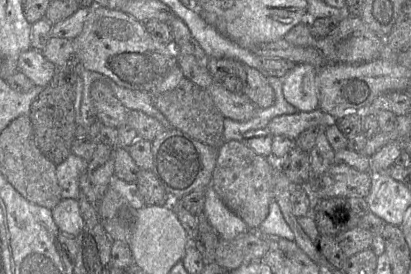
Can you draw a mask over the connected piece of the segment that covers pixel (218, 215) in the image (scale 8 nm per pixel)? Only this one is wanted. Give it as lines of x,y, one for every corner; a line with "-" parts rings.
211,187
205,190
203,214
216,231
219,239
230,240
250,231
247,225
225,206

